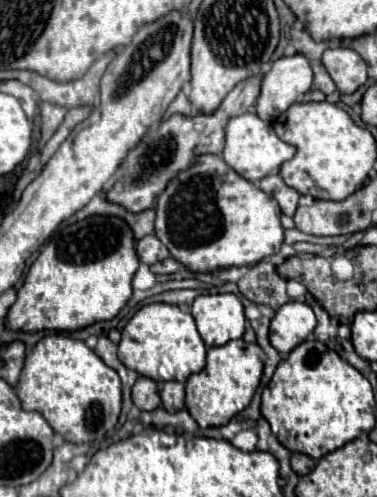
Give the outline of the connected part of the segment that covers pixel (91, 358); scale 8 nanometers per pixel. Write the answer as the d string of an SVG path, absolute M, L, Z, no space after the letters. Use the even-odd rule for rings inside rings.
M50 334L44 336L26 356L26 364L20 374L20 382L16 386L16 394L22 402L24 410L40 412L54 432L58 432L68 442L92 442L106 436L118 422L122 408L122 384L118 372L106 366L102 358L86 346L84 340L76 340L64 334Z

